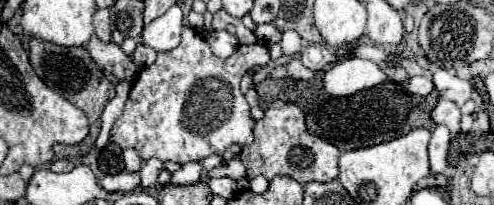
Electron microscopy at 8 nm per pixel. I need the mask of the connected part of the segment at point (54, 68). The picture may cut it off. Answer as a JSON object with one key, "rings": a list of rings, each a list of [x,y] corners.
{"rings":[[[31,39],[31,43],[29,43],[29,61],[31,61],[35,73],[43,79],[43,83],[47,83],[47,87],[51,87],[55,93],[63,95],[67,101],[71,101],[73,105],[83,109],[87,113],[87,117],[89,117],[89,125],[91,125],[89,137],[79,147],[59,145],[57,143],[53,147],[55,155],[63,157],[63,159],[75,159],[75,157],[85,155],[95,145],[95,139],[97,139],[99,127],[101,127],[101,113],[103,113],[107,101],[115,97],[113,83],[95,65],[95,61],[89,57],[85,47],[61,47],[61,45],[55,45],[55,43]]]}

